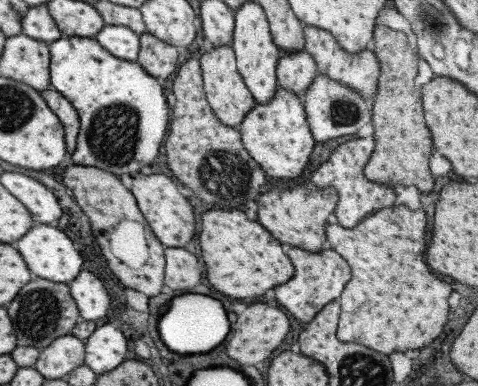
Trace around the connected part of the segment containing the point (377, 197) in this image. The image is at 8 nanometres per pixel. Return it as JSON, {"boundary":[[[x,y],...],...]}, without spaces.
{"boundary":[[[371,136],[345,141],[345,143],[338,145],[329,158],[312,172],[310,180],[316,188],[331,187],[337,192],[338,201],[333,214],[336,216],[339,226],[353,228],[357,222],[371,213],[394,204],[393,187],[371,183],[362,173],[373,149],[374,138]]]}

